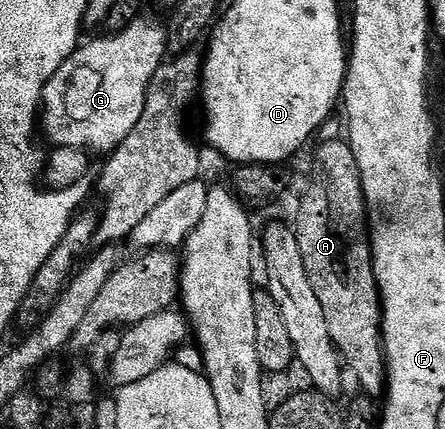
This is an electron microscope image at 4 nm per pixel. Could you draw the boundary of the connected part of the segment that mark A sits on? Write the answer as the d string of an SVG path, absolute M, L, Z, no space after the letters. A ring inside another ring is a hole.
M332 138L324 142L316 150L316 175L304 194L304 203L300 206L300 215L294 221L294 229L298 236L298 248L302 248L302 264L306 264L306 276L310 276L310 288L314 288L314 296L318 296L318 304L322 304L322 312L326 312L326 324L330 328L332 343L340 352L340 357L346 363L347 369L356 377L356 382L361 386L363 393L373 400L380 400L385 397L386 383L388 380L388 363L384 357L384 311L380 304L380 290L376 287L376 273L372 263L372 240L368 229L368 207L364 205L364 189L358 172L358 160L354 160L354 152L347 141Z

